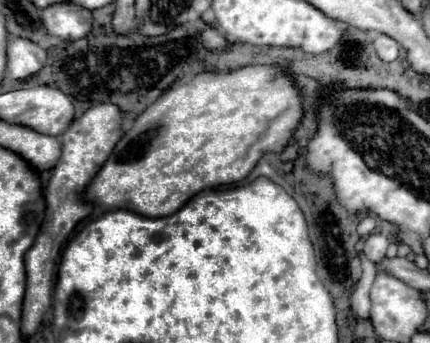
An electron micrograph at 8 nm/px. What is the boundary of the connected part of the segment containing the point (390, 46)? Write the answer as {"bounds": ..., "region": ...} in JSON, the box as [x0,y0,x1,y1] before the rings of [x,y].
{"bounds":[374,35,400,61],"region":[[[380,35],[374,41],[374,47],[376,47],[378,57],[382,61],[394,61],[398,57],[398,51],[400,51],[400,45],[392,37],[388,37],[388,35]]]}

